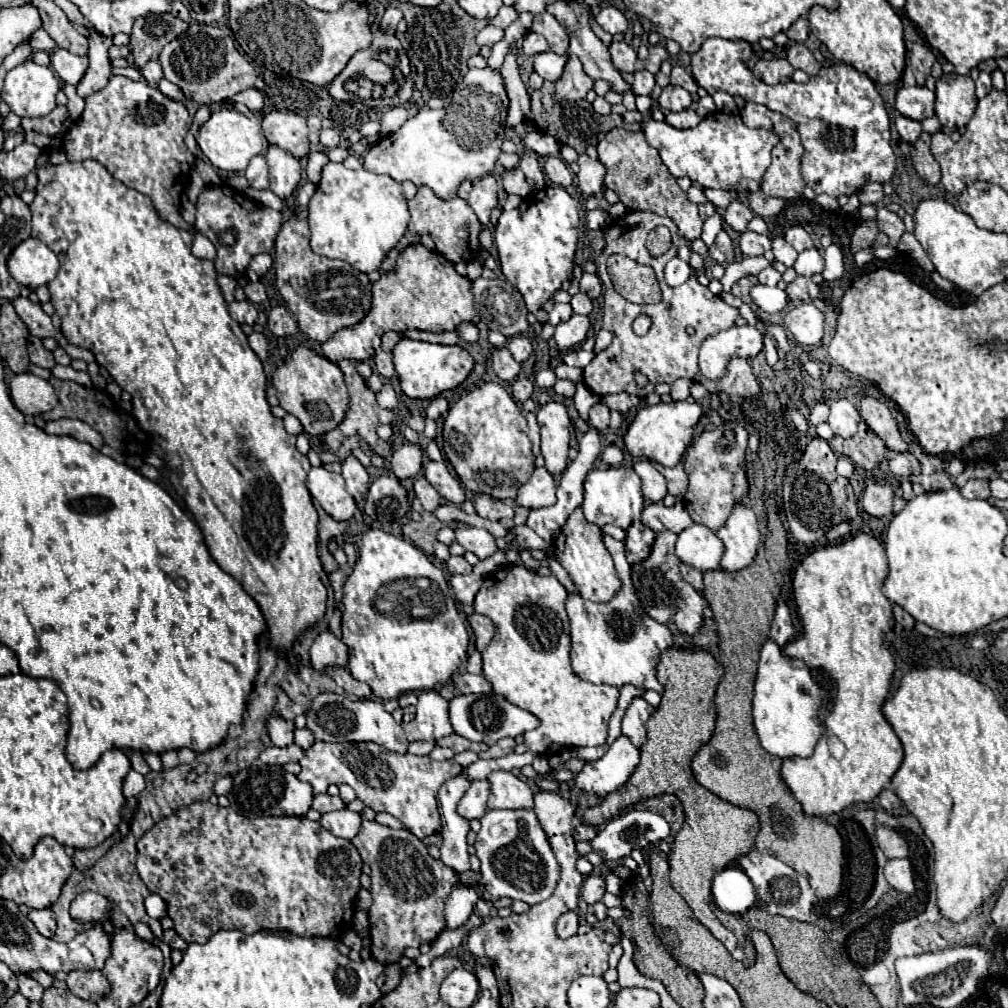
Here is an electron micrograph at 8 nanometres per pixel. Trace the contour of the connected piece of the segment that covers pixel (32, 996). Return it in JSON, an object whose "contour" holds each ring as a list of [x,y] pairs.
{"contour":[[[19,971],[15,975],[17,975],[17,983],[19,983],[19,993],[25,995],[29,1001],[41,1001],[43,987],[23,971]]]}

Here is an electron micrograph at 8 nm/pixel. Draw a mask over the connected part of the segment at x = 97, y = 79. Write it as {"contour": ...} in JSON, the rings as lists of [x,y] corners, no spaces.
{"contour":[[[91,31],[91,35],[89,35],[89,53],[87,53],[89,69],[83,75],[83,79],[77,83],[77,95],[79,97],[85,99],[85,97],[101,91],[107,85],[107,81],[113,73],[113,67],[111,67],[109,57],[107,57],[107,49],[111,45],[113,45],[111,37],[103,37],[101,33]]]}

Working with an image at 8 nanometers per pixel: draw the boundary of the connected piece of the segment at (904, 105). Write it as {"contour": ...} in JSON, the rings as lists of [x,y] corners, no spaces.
{"contour":[[[901,87],[897,91],[895,109],[913,121],[923,121],[935,115],[935,93],[927,87]]]}

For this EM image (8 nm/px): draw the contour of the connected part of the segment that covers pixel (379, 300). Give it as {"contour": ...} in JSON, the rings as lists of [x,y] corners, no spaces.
{"contour":[[[413,243],[401,251],[395,269],[383,273],[381,279],[373,283],[373,305],[369,315],[351,329],[339,329],[339,333],[321,345],[321,351],[333,363],[341,359],[365,361],[375,355],[375,351],[371,353],[369,349],[371,341],[387,331],[455,331],[463,321],[479,323],[479,315],[473,309],[471,281],[459,275],[455,265],[447,261],[439,251],[429,251],[421,243]]]}

